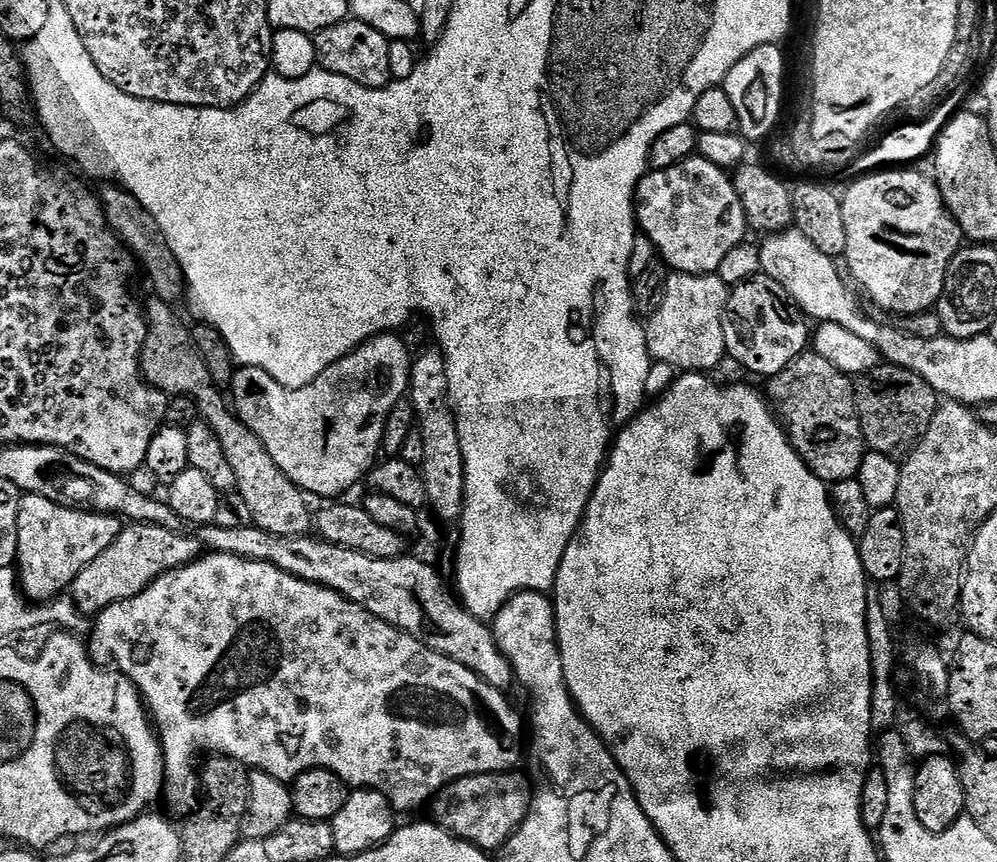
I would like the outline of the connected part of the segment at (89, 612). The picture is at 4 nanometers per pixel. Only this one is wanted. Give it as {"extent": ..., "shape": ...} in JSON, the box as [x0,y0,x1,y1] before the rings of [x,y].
{"extent":[70,523,202,618],"shape":[[[129,523],[121,527],[118,538],[114,538],[114,542],[110,542],[110,546],[106,546],[106,550],[102,550],[102,554],[74,578],[70,595],[85,618],[96,618],[102,610],[114,606],[114,602],[142,594],[142,590],[150,587],[163,572],[191,564],[201,555],[202,545],[191,535],[153,524]]]}

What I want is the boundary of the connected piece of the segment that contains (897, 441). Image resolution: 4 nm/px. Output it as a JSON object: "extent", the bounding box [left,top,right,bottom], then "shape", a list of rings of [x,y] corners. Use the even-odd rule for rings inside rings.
{"extent":[855,363,938,458],"shape":[[[885,363],[859,377],[855,385],[856,413],[865,445],[893,458],[907,457],[926,434],[938,407],[938,393],[918,374]]]}

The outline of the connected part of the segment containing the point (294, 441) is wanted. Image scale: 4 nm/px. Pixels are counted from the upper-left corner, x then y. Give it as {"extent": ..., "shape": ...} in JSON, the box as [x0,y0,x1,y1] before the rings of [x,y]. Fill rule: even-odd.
{"extent":[230,334,413,498],"shape":[[[381,334],[370,338],[365,344],[360,344],[346,358],[342,358],[338,362],[334,362],[334,366],[330,366],[326,370],[322,370],[322,374],[318,374],[318,378],[314,378],[314,382],[310,386],[302,386],[301,388],[287,388],[282,386],[274,378],[270,378],[270,374],[266,374],[266,370],[258,370],[257,368],[237,367],[232,373],[232,383],[230,385],[230,400],[234,405],[234,411],[239,416],[247,428],[266,446],[266,450],[270,454],[270,458],[274,458],[274,462],[278,462],[278,466],[292,480],[293,484],[305,494],[313,492],[316,496],[328,496],[324,498],[340,498],[343,492],[348,492],[356,483],[363,481],[368,473],[372,471],[377,463],[378,457],[381,455],[382,449],[380,443],[384,437],[384,427],[386,426],[386,418],[390,418],[390,414],[395,410],[399,400],[405,399],[406,393],[410,388],[412,378],[412,362],[413,353],[408,353],[408,348],[399,340],[396,334]]]}

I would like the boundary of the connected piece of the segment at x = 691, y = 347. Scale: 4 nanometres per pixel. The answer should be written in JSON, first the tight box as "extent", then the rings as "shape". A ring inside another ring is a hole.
{"extent":[647,272,729,373],"shape":[[[685,272],[669,275],[666,286],[666,298],[662,298],[662,306],[653,316],[647,317],[648,353],[653,361],[669,364],[672,368],[680,368],[684,372],[711,373],[711,368],[719,366],[726,360],[726,338],[724,337],[724,307],[728,305],[729,285],[723,284],[719,276],[691,276]]]}

